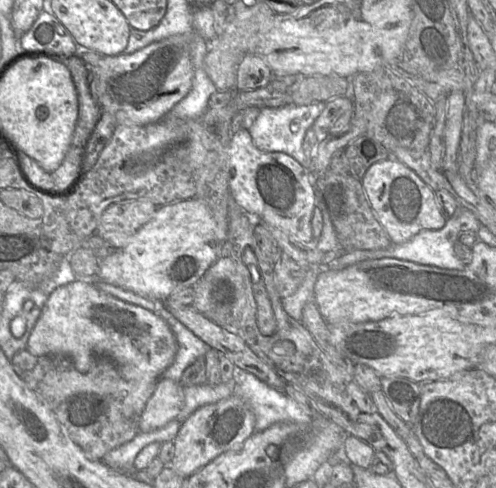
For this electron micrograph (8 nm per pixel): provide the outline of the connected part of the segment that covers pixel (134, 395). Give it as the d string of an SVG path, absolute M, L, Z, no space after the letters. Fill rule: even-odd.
M27 349L17 352L10 360L21 380L44 400L69 437L91 459L102 460L110 450L130 441L139 433L139 420L160 377L125 380L110 359L98 358L86 373L79 372L65 355L35 356Z

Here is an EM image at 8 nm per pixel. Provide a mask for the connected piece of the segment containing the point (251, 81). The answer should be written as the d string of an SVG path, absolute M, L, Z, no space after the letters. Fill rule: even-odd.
M245 53L236 71L236 90L249 91L267 86L273 79L273 74L267 63L258 55Z

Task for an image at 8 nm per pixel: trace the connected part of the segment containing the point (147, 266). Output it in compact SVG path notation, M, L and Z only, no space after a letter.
M197 197L186 200L180 200L177 202L159 206L156 209L153 217L133 234L133 236L130 238L129 242L126 245L124 245L121 248L113 250L104 259L100 259L98 275L103 281L107 283L122 287L145 298L164 302L177 289L193 286L194 284L196 284L200 280L200 278L202 278L202 276L206 273L209 267L217 260L220 252L222 255L222 248L226 241L227 241L227 233L224 233L224 229L220 229L220 225L218 225L215 222L215 219L213 218L205 202L203 202Z

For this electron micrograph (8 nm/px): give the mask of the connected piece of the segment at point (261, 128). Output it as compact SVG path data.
M314 102L309 105L290 104L278 108L261 108L249 128L253 144L261 151L286 153L310 172L310 159L304 154L302 143L305 133L313 126L324 107L322 102Z

